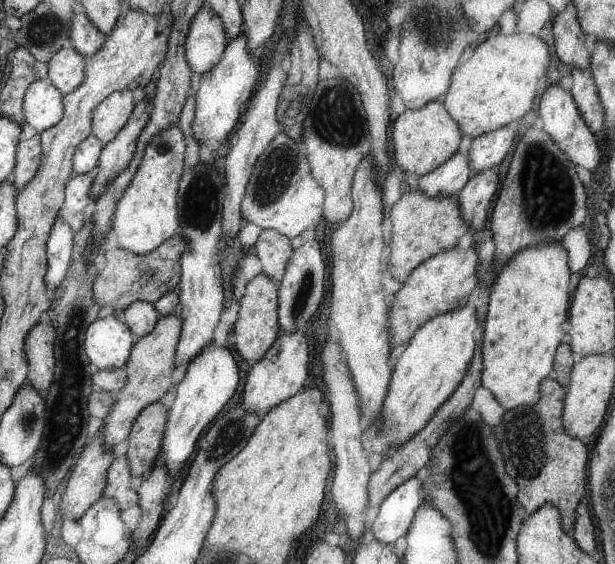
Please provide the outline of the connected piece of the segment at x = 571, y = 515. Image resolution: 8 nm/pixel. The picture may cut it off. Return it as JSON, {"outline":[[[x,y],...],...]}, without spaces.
{"outline":[[[569,343],[559,346],[559,352],[556,353],[554,360],[554,368],[549,378],[543,381],[543,396],[536,404],[526,404],[526,406],[518,406],[512,410],[506,410],[500,424],[493,428],[496,442],[499,443],[500,452],[503,454],[504,462],[507,463],[505,469],[519,485],[519,502],[527,513],[534,514],[544,504],[552,504],[559,507],[560,514],[563,515],[563,529],[571,532],[576,522],[576,506],[580,505],[580,500],[586,494],[586,466],[590,465],[590,454],[586,444],[582,444],[578,438],[572,438],[563,425],[563,403],[565,402],[564,390],[562,386],[566,386],[570,382],[570,375],[575,360]]]}

